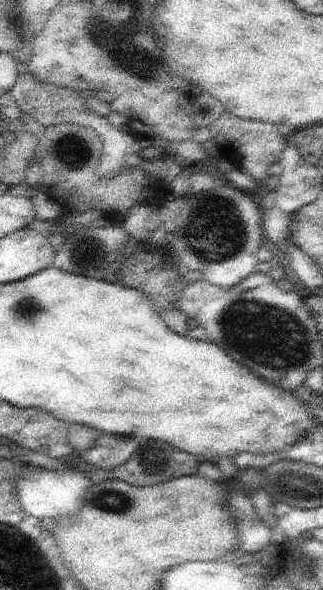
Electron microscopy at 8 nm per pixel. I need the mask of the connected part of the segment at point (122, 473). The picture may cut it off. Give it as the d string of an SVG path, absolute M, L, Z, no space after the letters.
M143 439L139 449L120 467L113 470L117 480L133 486L149 486L187 475L196 475L199 459L165 441Z

